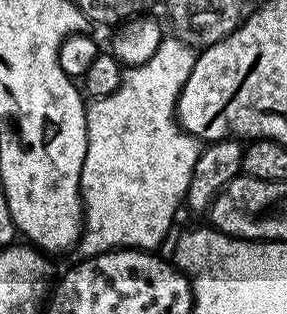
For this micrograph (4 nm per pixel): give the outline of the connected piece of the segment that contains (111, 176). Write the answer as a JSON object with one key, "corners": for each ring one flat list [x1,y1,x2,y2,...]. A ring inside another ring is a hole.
{"corners":[[164,36,148,62,128,68,121,87,117,87,113,95,94,98,86,106,87,154,79,184,79,196,83,199,83,231,77,246,80,258,112,253,114,249,158,250,175,221,175,212,184,204,201,142,179,127,175,120,175,104,193,71,197,53,185,40,175,37]]}

